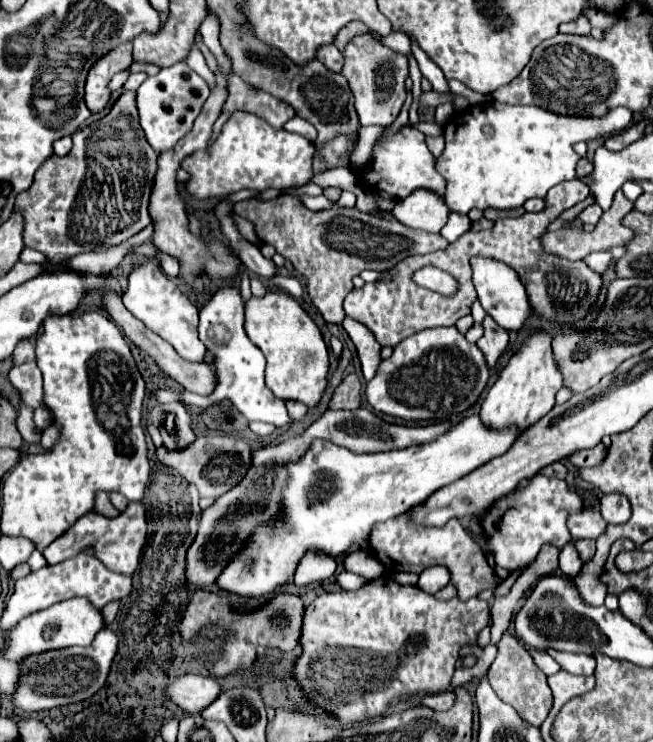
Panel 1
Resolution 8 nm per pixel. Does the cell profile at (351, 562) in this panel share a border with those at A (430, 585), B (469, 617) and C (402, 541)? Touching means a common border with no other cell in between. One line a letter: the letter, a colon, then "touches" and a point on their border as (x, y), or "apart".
A: apart
B: touches (378, 577)
C: touches (379, 560)

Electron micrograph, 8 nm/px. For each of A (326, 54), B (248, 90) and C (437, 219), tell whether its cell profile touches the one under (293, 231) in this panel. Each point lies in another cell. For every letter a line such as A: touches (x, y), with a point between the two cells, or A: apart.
A: apart
B: apart
C: touches (406, 225)

